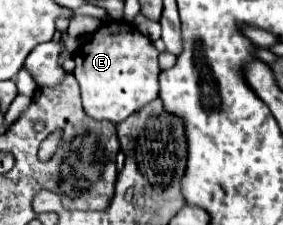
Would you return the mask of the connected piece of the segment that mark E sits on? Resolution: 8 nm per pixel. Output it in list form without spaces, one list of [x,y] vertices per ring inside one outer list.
[[[124,20],[102,24],[74,54],[74,62],[74,78],[80,84],[84,112],[94,120],[120,124],[158,98],[158,50],[150,38]]]

